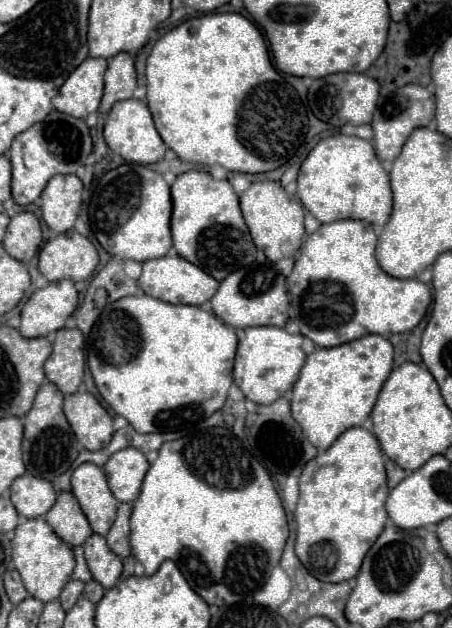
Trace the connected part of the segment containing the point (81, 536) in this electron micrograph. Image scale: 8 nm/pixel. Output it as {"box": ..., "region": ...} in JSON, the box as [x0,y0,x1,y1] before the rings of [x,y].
{"box":[46,492,92,546],"region":[[[60,492],[56,504],[48,510],[46,522],[70,546],[80,546],[92,534],[92,528],[72,492]]]}

